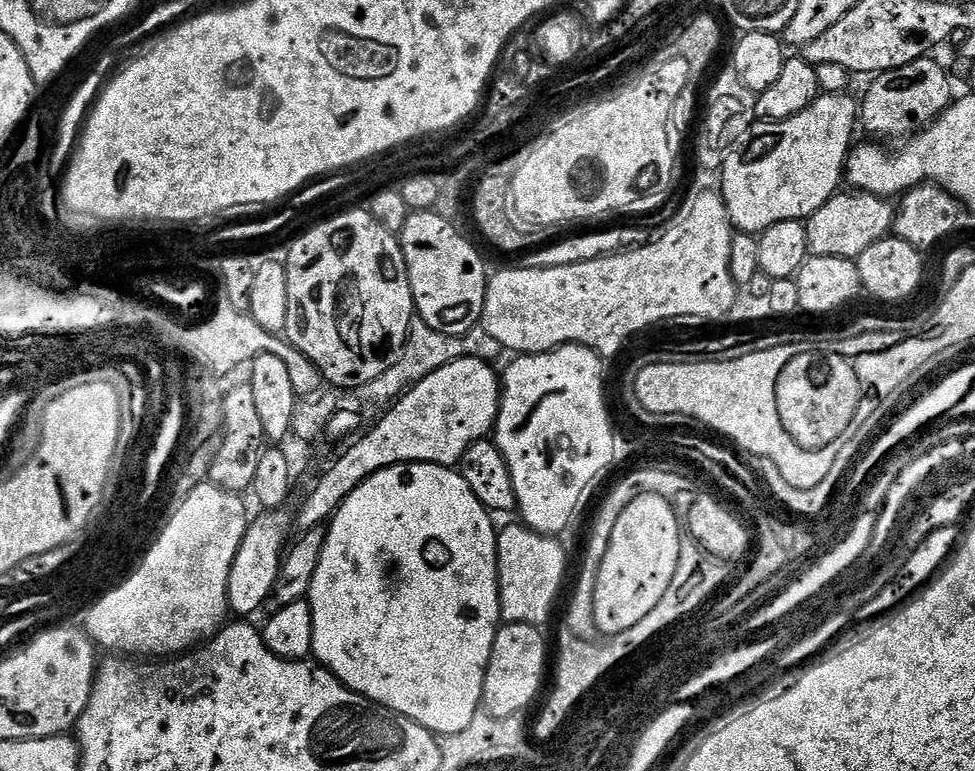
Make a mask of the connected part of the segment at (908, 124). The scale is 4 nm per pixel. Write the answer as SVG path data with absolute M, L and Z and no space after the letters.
M936 58L915 60L901 68L879 73L859 105L858 116L862 128L876 136L904 136L911 138L935 122L949 104L953 103L952 84L948 72Z

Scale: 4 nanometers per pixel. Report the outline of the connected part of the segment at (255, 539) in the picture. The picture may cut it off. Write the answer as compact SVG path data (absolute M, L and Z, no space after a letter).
M264 510L259 514L261 516L257 520L255 517L249 523L244 543L241 544L228 575L228 606L240 618L252 618L264 603L269 603L276 588L280 565L284 562L286 549L290 544L288 531L293 531L294 528L294 516L288 510Z

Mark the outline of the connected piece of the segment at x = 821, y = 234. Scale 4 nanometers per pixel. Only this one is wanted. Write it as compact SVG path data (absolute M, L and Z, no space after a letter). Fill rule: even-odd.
M855 190L837 191L818 211L808 217L808 250L818 258L858 259L862 250L874 246L892 232L896 208L891 199Z

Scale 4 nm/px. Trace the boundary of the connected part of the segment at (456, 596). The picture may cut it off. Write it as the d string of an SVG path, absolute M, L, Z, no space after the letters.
M399 464L398 466L390 466L370 478L366 478L366 482L362 482L362 486L358 486L358 490L354 490L344 499L342 506L336 512L336 515L332 517L326 528L328 537L324 543L322 558L318 562L318 570L314 574L314 582L310 586L306 597L309 606L312 607L312 617L314 618L314 646L312 647L312 656L323 667L327 668L328 671L334 673L347 688L352 689L359 696L364 696L368 700L373 700L376 704L386 706L406 718L418 722L422 727L427 728L429 732L435 734L437 737L443 738L450 734L458 734L458 730L466 730L466 726L470 726L470 722L476 717L477 711L481 707L484 698L484 675L490 662L490 650L494 646L496 629L501 627L502 624L502 617L500 615L500 575L498 574L498 566L496 565L496 537L498 535L498 528L497 525L492 525L492 520L494 520L493 513L489 512L487 508L484 508L482 502L478 502L474 490L470 490L470 486L462 479L455 467L445 466L443 464Z

